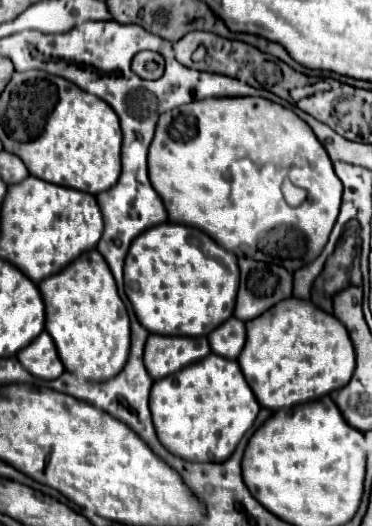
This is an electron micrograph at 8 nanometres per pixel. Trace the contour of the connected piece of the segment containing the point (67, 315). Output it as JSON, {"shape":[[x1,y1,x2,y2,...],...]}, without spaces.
{"shape":[[84,252,58,274,44,278,38,288,46,306,46,332,56,342,64,368,88,382,106,382,120,374,130,352,130,320,102,254]]}

